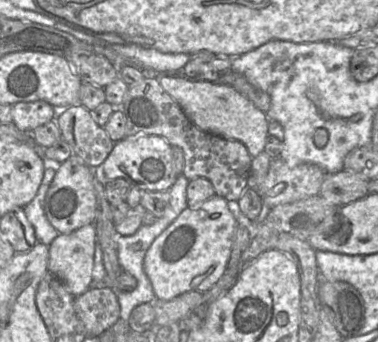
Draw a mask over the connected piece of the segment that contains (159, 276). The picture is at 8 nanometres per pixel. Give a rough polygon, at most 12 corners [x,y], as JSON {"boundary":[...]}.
{"boundary":[[214,195],[151,244],[155,297],[206,292],[227,270],[238,222]]}

